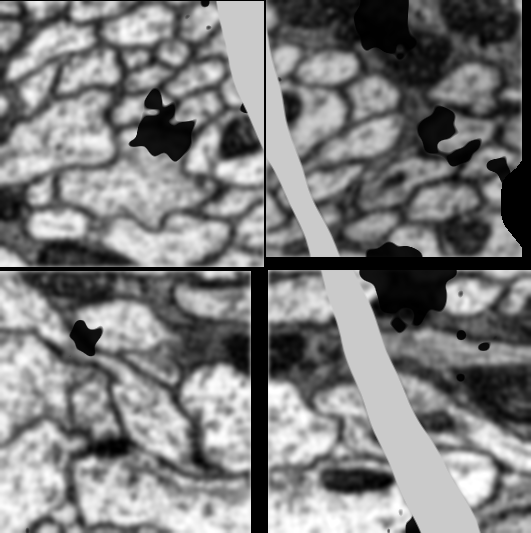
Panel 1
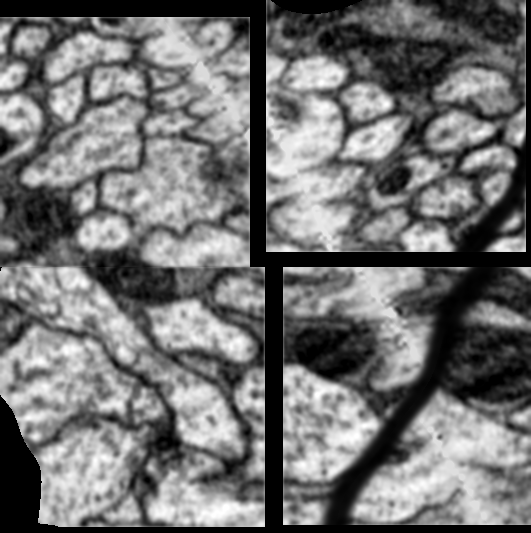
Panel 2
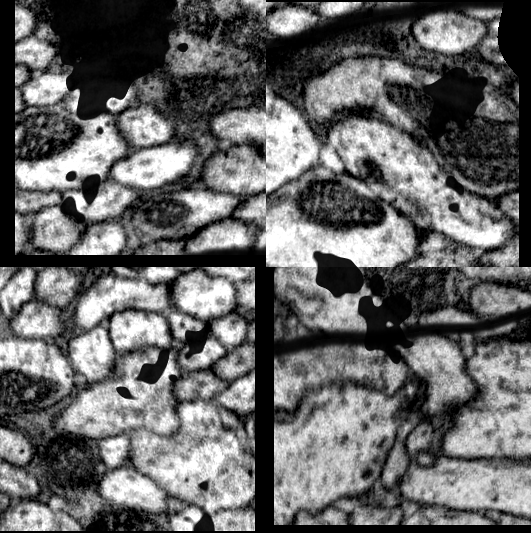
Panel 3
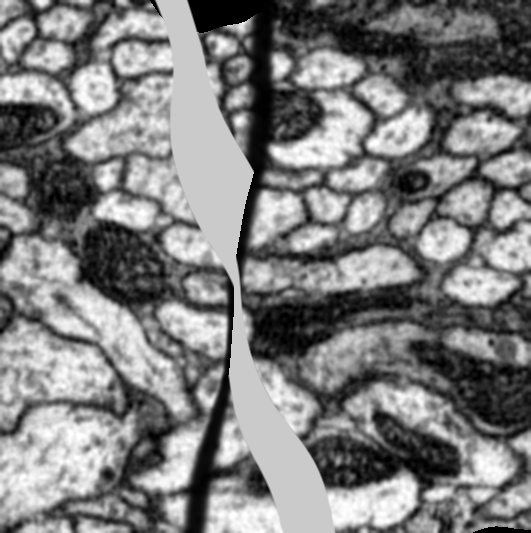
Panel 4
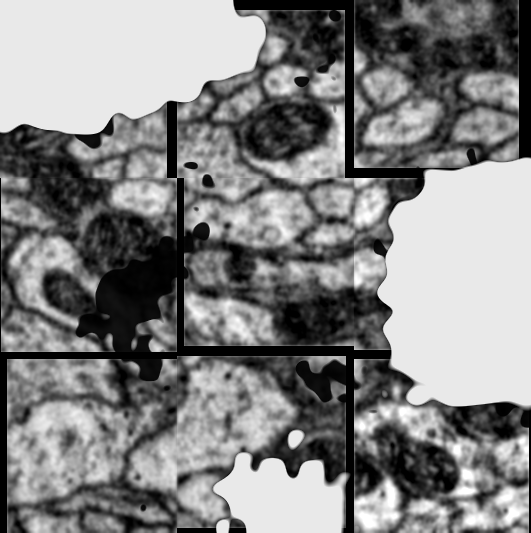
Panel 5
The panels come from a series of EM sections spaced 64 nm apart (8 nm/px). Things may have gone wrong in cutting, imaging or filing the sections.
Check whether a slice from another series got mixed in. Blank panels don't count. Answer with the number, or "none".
none

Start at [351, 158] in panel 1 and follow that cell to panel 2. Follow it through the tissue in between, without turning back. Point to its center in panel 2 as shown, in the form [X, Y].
[371, 144]

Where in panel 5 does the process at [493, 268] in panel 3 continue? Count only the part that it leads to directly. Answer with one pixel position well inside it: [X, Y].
[275, 216]

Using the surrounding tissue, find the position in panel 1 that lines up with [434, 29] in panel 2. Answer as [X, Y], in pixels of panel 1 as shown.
[445, 22]

